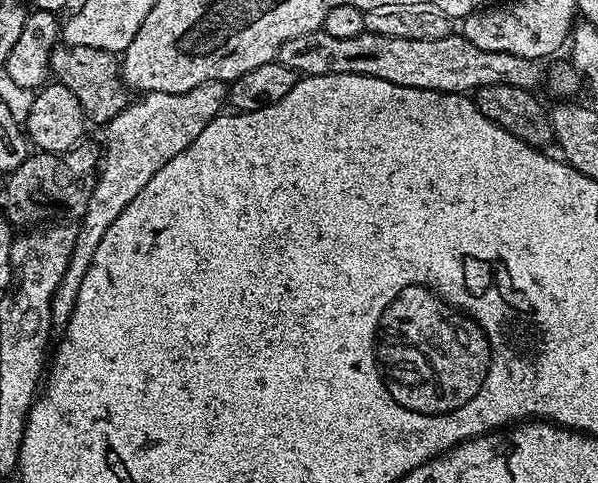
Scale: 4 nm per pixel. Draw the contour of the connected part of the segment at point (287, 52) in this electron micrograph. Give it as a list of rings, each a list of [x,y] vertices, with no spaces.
[[[451,31],[444,39],[396,39],[392,35],[380,35],[379,33],[363,32],[360,35],[352,35],[352,39],[336,39],[336,35],[328,35],[324,32],[309,33],[308,35],[299,35],[297,39],[288,39],[284,47],[280,47],[277,58],[281,65],[293,69],[299,75],[315,77],[316,75],[368,75],[372,79],[388,79],[388,83],[400,83],[400,87],[416,87],[417,89],[427,89],[428,91],[440,91],[441,93],[464,93],[473,94],[479,89],[489,85],[503,85],[504,87],[520,87],[521,89],[537,90],[537,85],[544,81],[544,65],[541,60],[524,55],[508,55],[508,51],[483,51],[476,47],[476,43],[468,43],[468,39]]]

